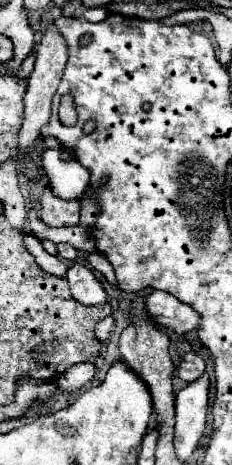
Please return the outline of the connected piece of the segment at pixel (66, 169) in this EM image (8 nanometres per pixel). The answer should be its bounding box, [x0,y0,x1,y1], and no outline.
[42,150,90,198]

